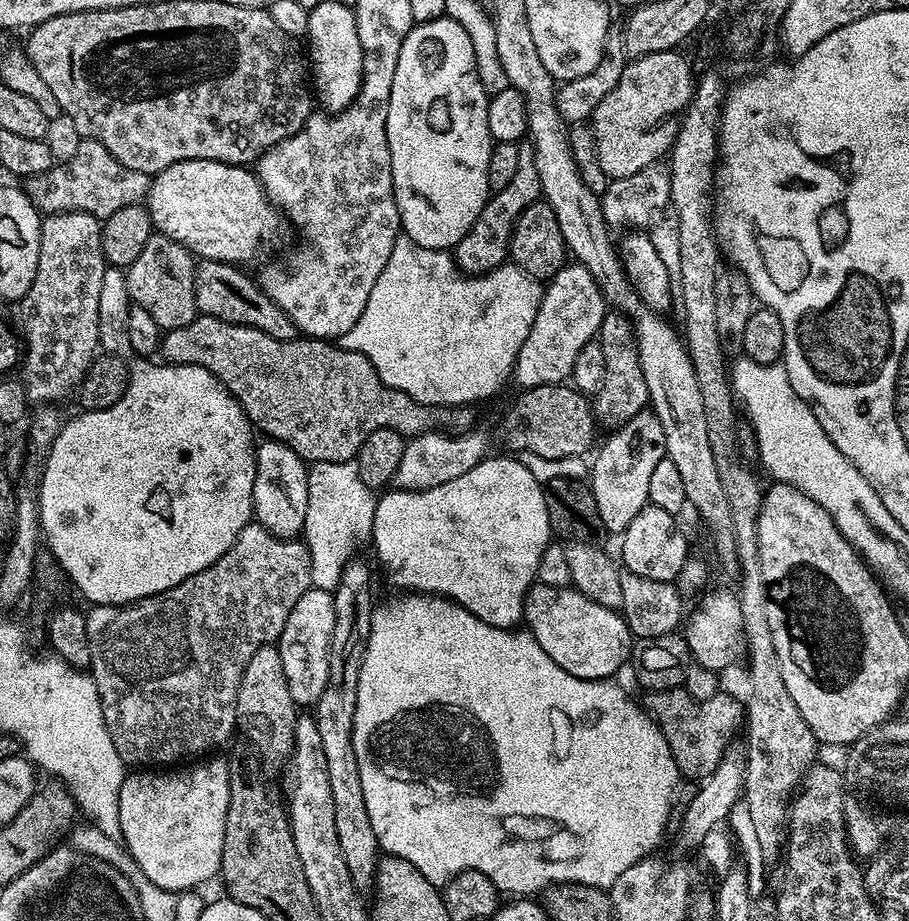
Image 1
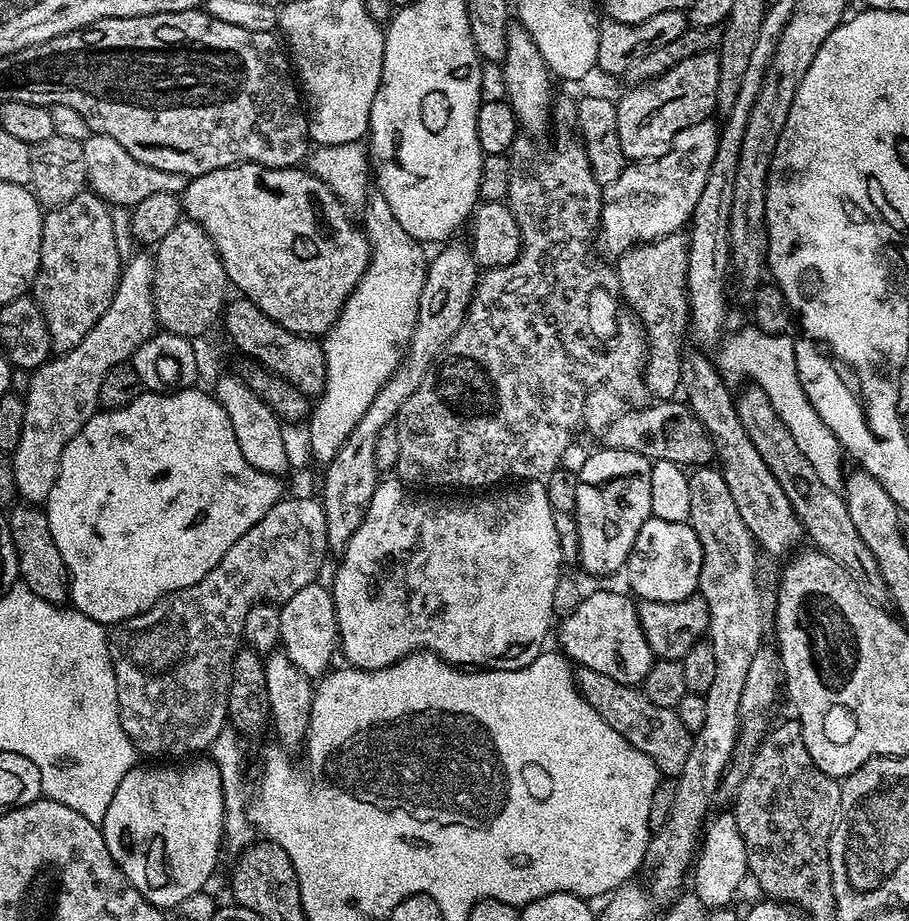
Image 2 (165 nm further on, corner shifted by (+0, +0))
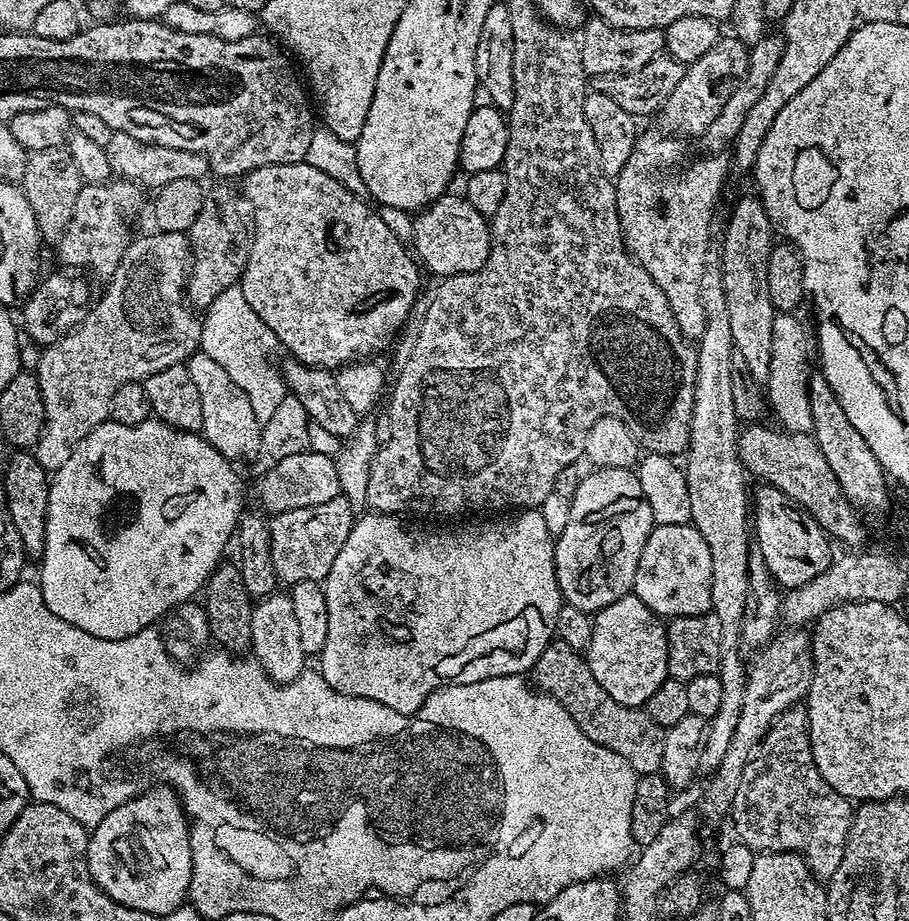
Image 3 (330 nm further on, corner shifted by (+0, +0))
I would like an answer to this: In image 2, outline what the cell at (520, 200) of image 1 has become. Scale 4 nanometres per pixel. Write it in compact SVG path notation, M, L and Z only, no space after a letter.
M467 247L444 248L433 260L431 257L427 261L416 325L408 339L404 361L397 366L396 373L380 387L366 414L362 414L338 454L334 454L332 461L323 469L322 503L326 514L326 538L333 553L343 553L344 547L348 545L350 538L354 538L358 526L362 526L364 516L368 513L370 498L378 483L378 473L374 466L374 442L378 439L378 430L395 421L402 402L406 402L406 398L410 398L410 394L418 390L424 377L439 360L444 347L452 341L454 334L458 334L468 313L468 303L476 293L477 283L478 265Z

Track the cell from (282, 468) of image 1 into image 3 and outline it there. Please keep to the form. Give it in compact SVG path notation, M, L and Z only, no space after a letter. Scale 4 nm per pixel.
M197 350L188 357L187 361L190 382L194 382L194 390L198 390L198 398L202 398L202 435L204 439L218 450L221 456L233 462L239 462L243 456L252 456L255 452L261 451L260 433L262 425L254 416L254 409L250 404L246 394L242 392L239 386L234 384L233 379L222 370L218 363L214 362L210 355Z

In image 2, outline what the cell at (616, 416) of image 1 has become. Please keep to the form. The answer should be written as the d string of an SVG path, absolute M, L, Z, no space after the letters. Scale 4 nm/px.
M683 235L661 236L658 240L640 243L619 257L620 265L616 276L620 279L619 295L623 303L632 309L632 315L640 321L648 341L649 357L646 361L646 383L649 393L656 398L668 398L672 392L681 387L680 364L680 331L690 324L690 307L688 305L688 241Z

